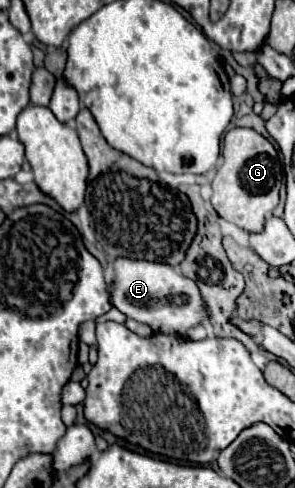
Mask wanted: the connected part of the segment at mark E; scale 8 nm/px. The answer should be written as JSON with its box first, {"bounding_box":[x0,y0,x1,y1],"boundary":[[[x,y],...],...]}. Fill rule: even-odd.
{"bounding_box":[113,259,209,335],"boundary":[[[115,259],[113,261],[115,279],[113,279],[113,303],[129,319],[145,323],[153,333],[183,335],[189,327],[197,327],[203,319],[209,317],[207,305],[199,293],[199,287],[177,273],[167,263],[149,263],[135,259]]]}

